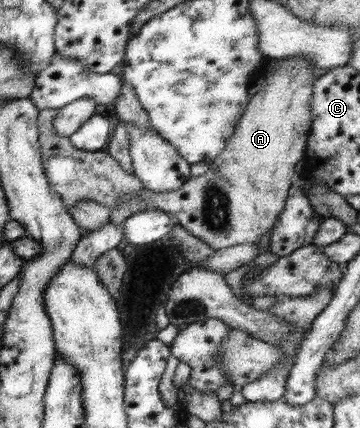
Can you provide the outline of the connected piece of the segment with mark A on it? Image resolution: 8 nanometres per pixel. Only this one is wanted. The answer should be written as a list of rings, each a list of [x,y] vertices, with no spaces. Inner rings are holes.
[[[285,57],[279,60],[275,65],[275,71],[264,75],[265,84],[250,97],[247,108],[236,123],[233,135],[226,141],[223,152],[209,164],[210,169],[205,174],[191,176],[177,191],[156,193],[145,188],[137,198],[124,202],[117,209],[111,209],[110,221],[115,225],[122,225],[131,214],[155,207],[157,210],[171,213],[191,235],[195,235],[215,250],[245,243],[258,243],[267,231],[273,229],[277,217],[281,215],[289,196],[296,165],[304,158],[306,138],[312,121],[313,82],[317,78],[313,74],[314,67],[315,65],[305,57]]]

